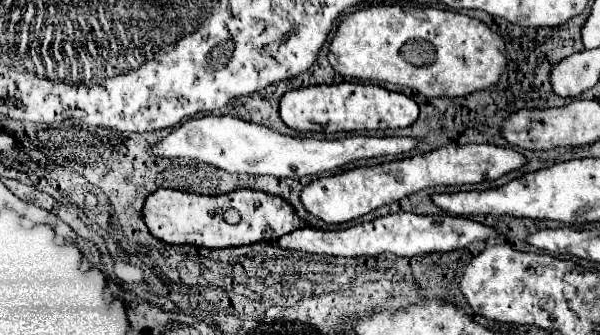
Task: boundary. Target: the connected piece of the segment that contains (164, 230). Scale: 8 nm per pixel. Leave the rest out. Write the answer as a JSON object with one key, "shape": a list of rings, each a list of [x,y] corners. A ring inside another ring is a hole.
{"shape":[[[157,189],[151,193],[143,207],[143,219],[149,227],[151,235],[171,243],[171,245],[197,245],[197,247],[209,247],[209,249],[223,249],[223,247],[241,247],[241,245],[253,245],[261,241],[279,239],[285,233],[291,233],[299,227],[307,227],[309,223],[303,223],[299,215],[295,215],[295,209],[275,195],[239,189],[225,195],[195,195],[195,193],[183,193],[175,189]],[[227,209],[237,209],[241,213],[241,221],[237,225],[231,225],[223,219],[223,213]]]}

